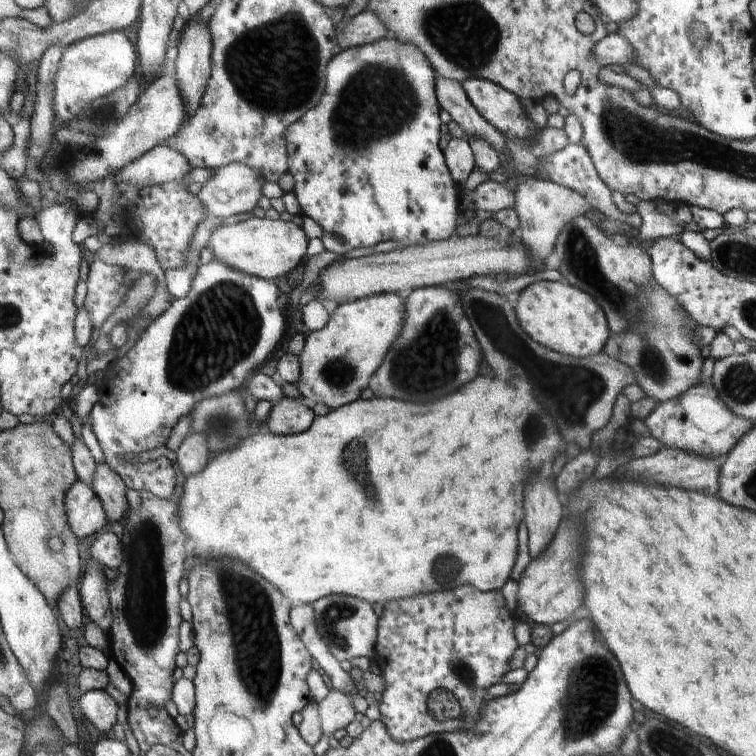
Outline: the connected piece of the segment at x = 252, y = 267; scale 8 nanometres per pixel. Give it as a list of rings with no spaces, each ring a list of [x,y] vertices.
[[[253,217],[236,224],[225,220],[224,226],[218,226],[212,232],[209,247],[214,258],[238,272],[258,276],[260,278],[276,279],[286,272],[290,272],[294,266],[298,266],[308,250],[308,240],[302,232],[302,227],[292,220],[274,220],[267,217]]]

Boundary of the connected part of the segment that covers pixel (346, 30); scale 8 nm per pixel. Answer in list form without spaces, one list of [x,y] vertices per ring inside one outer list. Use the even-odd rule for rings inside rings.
[[[365,9],[357,16],[338,22],[338,44],[342,49],[364,46],[381,41],[390,32],[383,26],[378,14]]]

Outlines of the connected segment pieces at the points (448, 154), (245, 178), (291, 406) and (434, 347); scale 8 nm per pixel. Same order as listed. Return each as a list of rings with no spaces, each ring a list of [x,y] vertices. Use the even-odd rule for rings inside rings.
[[[464,136],[462,138],[449,137],[445,152],[446,166],[449,166],[450,176],[456,182],[464,185],[470,172],[474,170],[474,151]]]
[[[232,162],[228,166],[214,168],[214,176],[202,184],[197,196],[202,200],[202,206],[206,206],[208,217],[225,220],[228,216],[252,212],[262,196],[262,184],[263,182],[258,178],[256,170],[252,170],[246,164]]]
[[[284,396],[274,403],[263,429],[277,435],[293,435],[306,432],[317,416],[303,400]]]
[[[435,285],[414,289],[404,300],[405,328],[386,354],[381,368],[370,378],[374,395],[424,404],[444,398],[472,382],[478,376],[483,350],[462,310],[458,294]]]

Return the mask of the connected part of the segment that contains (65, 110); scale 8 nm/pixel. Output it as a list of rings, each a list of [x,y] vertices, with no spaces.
[[[112,31],[76,42],[64,52],[54,92],[54,112],[56,122],[70,124],[82,110],[92,102],[109,97],[122,86],[126,86],[136,74],[136,62],[141,60],[139,47],[122,31]]]

